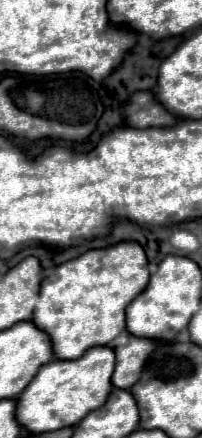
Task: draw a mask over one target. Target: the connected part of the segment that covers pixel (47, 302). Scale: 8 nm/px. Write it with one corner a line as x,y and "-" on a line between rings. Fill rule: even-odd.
130,241
130,243
112,245
108,249
86,251
84,255
58,265
58,273
50,273
44,277
44,281
40,283
32,323
40,331
50,335
52,351
58,359
82,357
86,349
96,347
96,345
110,345
112,339
118,337
120,331
124,331
124,309
148,285
150,273
148,273
146,265
148,265
148,261
146,261
144,249
138,243

